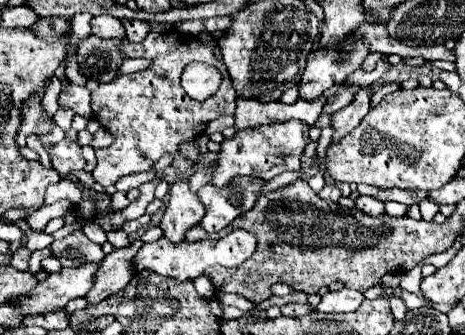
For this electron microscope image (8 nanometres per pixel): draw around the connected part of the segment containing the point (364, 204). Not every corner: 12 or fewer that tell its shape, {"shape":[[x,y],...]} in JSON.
{"shape":[[360,195],[356,207],[370,217],[384,213],[384,203]]}

